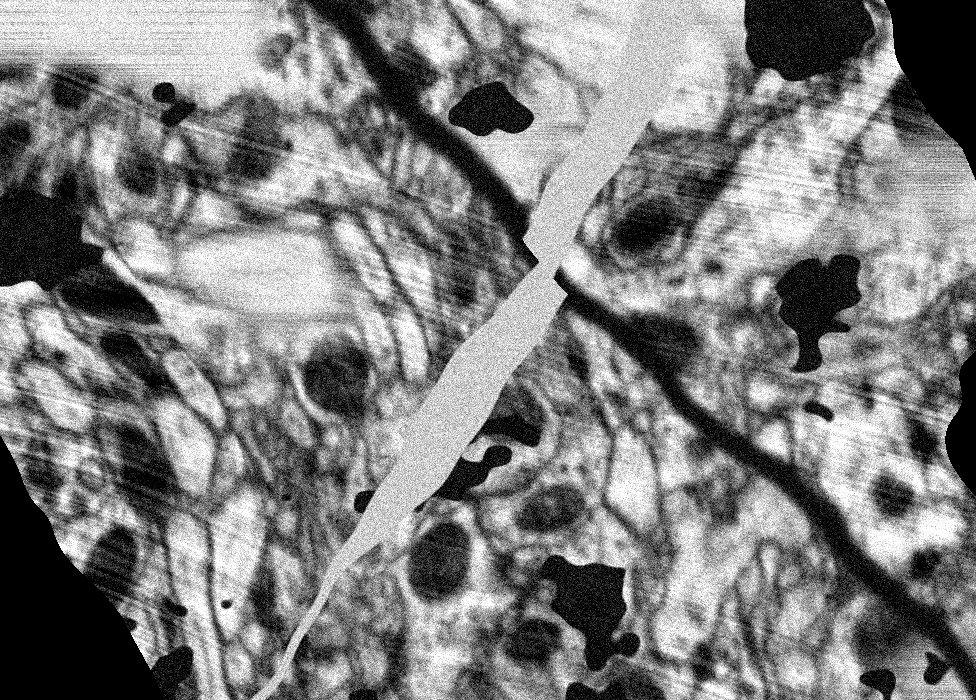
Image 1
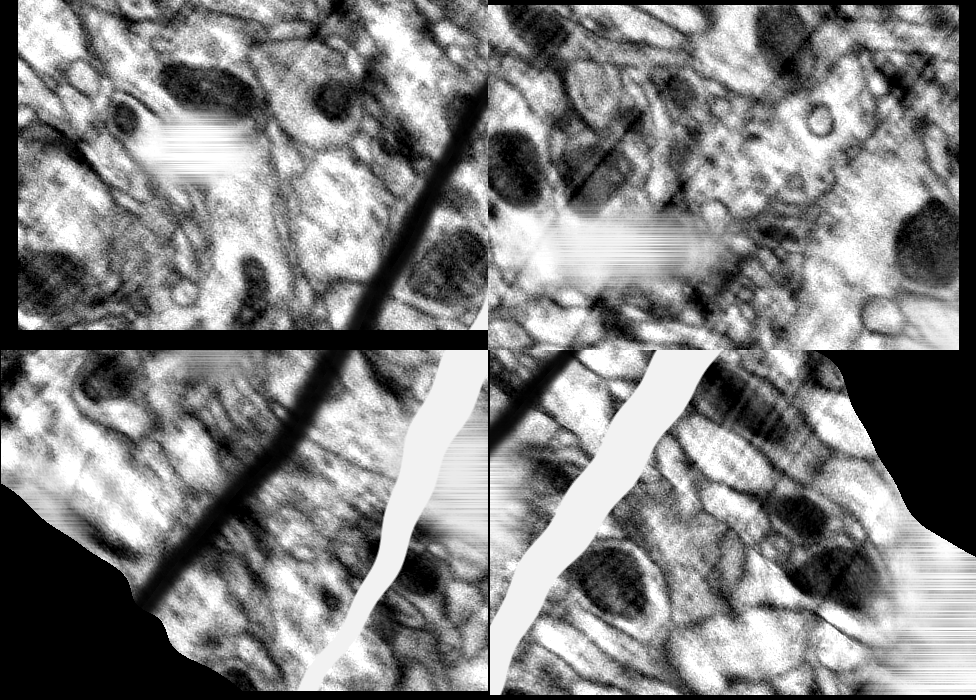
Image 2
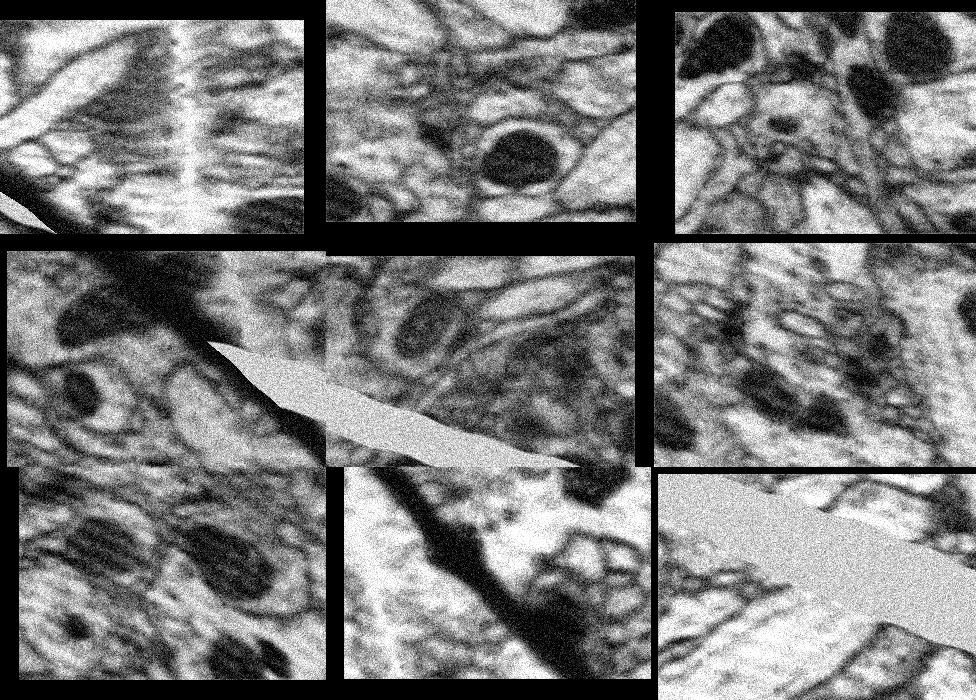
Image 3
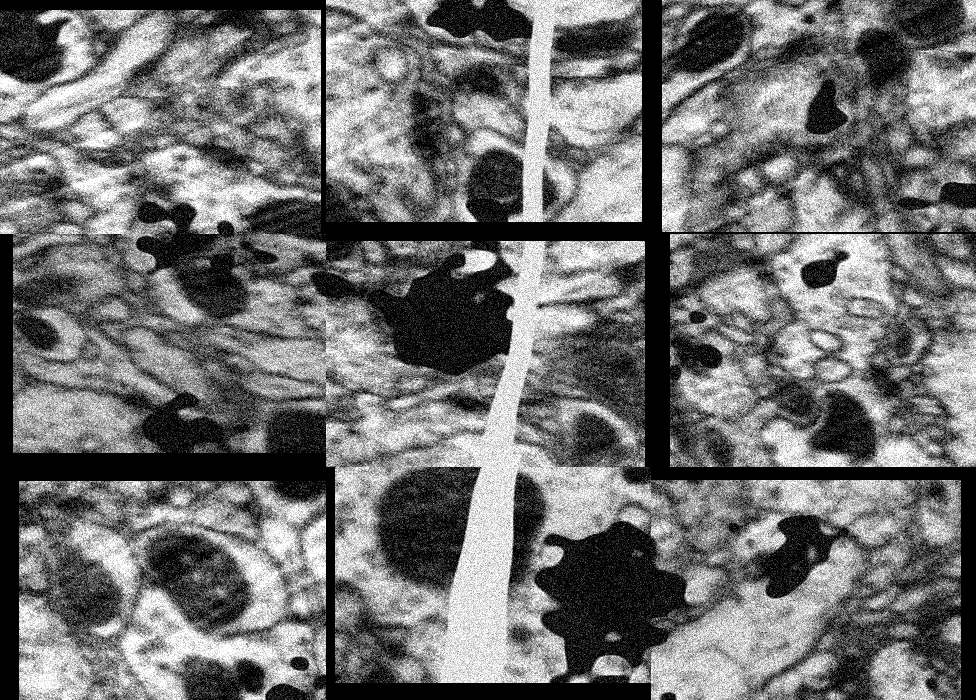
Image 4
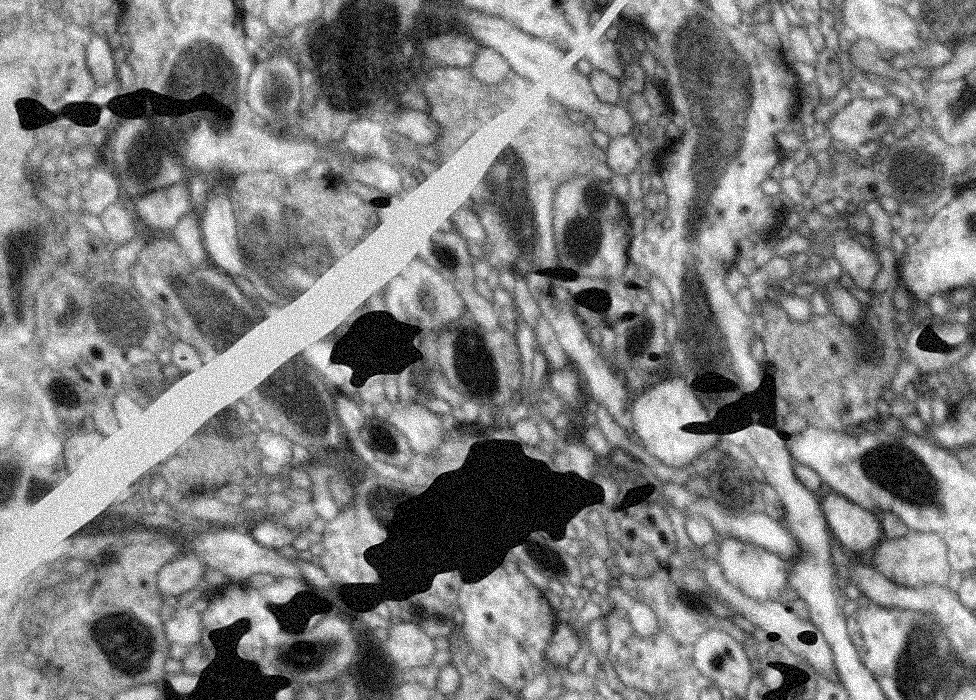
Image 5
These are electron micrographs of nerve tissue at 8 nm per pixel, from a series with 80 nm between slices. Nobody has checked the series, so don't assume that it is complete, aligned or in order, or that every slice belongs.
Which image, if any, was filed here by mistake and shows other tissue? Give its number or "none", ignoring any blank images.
5

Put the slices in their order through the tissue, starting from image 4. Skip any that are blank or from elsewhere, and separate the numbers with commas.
4, 3, 1, 2

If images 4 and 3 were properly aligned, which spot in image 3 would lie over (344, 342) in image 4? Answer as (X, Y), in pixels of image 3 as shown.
(331, 360)

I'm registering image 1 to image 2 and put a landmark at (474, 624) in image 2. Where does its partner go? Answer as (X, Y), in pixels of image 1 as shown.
(652, 154)

